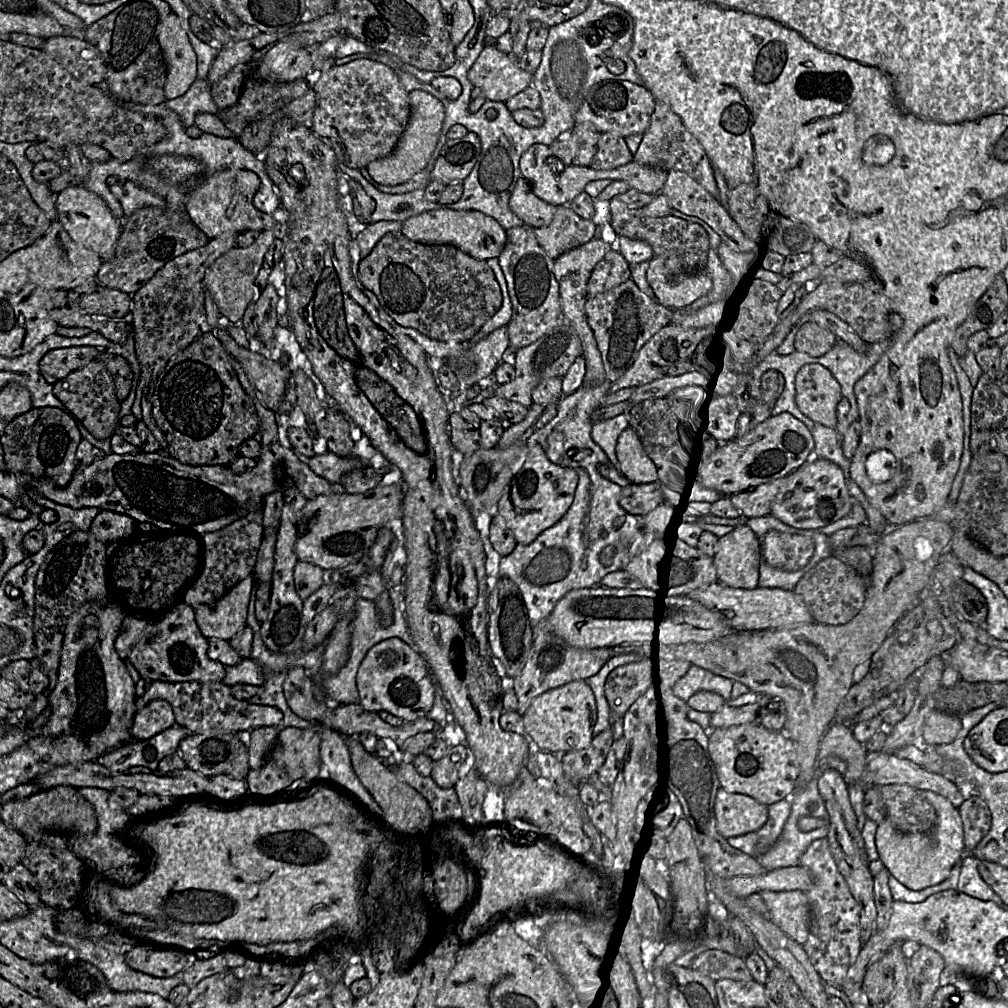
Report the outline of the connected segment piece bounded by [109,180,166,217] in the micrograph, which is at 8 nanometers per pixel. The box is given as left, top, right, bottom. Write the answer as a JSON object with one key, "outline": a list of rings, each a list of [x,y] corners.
{"outline":[[[121,180],[120,183],[113,183],[112,186],[109,186],[109,189],[119,200],[125,217],[143,207],[166,207],[166,201],[163,197],[137,185],[131,180]]]}

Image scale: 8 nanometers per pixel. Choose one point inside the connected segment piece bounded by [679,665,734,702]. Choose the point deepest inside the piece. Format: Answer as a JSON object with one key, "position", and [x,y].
{"position":[698,679]}

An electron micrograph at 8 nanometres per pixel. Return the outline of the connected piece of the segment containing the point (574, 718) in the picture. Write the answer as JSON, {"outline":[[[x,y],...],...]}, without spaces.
{"outline":[[[577,680],[550,689],[533,699],[522,716],[524,734],[535,749],[564,754],[590,746],[597,722],[594,694],[585,681]]]}

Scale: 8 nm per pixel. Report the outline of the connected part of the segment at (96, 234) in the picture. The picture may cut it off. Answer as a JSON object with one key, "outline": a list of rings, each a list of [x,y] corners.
{"outline":[[[84,185],[66,188],[57,194],[56,210],[57,219],[74,241],[96,252],[102,261],[113,256],[116,242],[122,232],[122,220],[112,214],[99,195],[89,191]]]}

